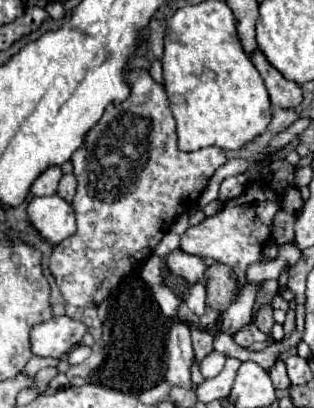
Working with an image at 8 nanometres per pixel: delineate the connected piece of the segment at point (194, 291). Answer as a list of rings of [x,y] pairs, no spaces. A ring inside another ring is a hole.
[[[196,283],[192,289],[190,289],[190,295],[186,299],[186,305],[190,311],[194,311],[198,317],[204,315],[206,311],[206,291],[204,291],[204,285],[202,283]]]

